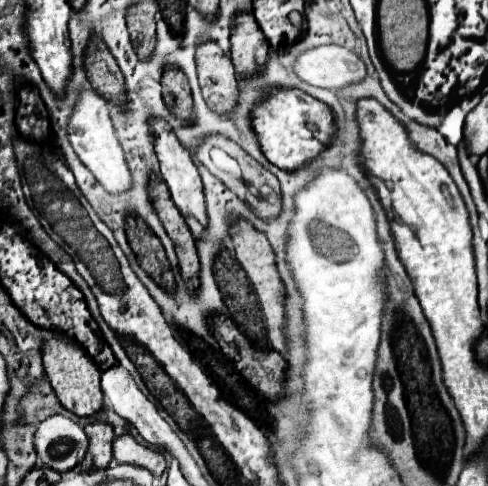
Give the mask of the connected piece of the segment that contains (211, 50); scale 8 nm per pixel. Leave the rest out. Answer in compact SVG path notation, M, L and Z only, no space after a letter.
M212 38L198 40L196 48L198 80L204 100L214 112L226 114L238 100L238 82L234 76L232 60Z

